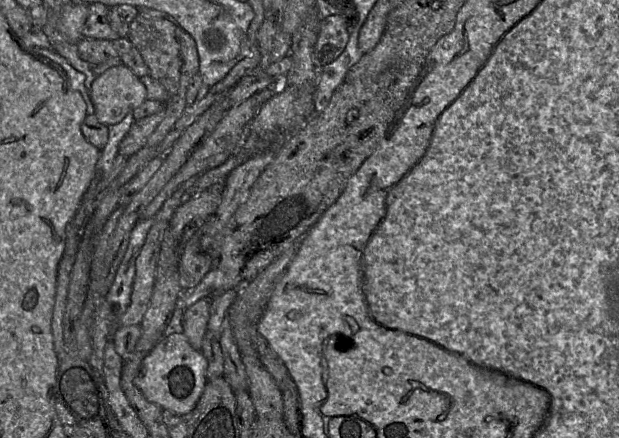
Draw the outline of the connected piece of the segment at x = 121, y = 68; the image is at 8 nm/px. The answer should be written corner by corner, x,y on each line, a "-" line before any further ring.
123,64
109,68
91,83
94,115
106,126
121,122
146,99
141,79

